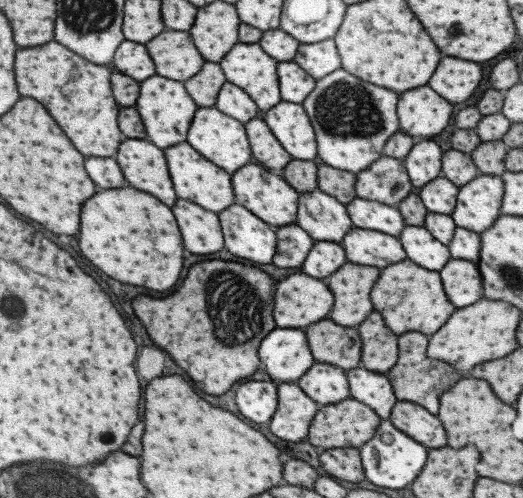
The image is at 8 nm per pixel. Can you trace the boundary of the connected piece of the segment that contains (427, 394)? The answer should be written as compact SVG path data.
M404 332L404 334L400 334L398 336L398 360L386 372L386 376L390 380L390 386L394 390L393 393L397 401L414 402L414 404L420 404L422 408L426 408L428 412L436 414L436 410L438 410L438 396L444 390L448 390L462 376L454 368L444 364L444 362L428 360L426 354L424 354L426 340L428 338L424 334L420 334L420 332Z

